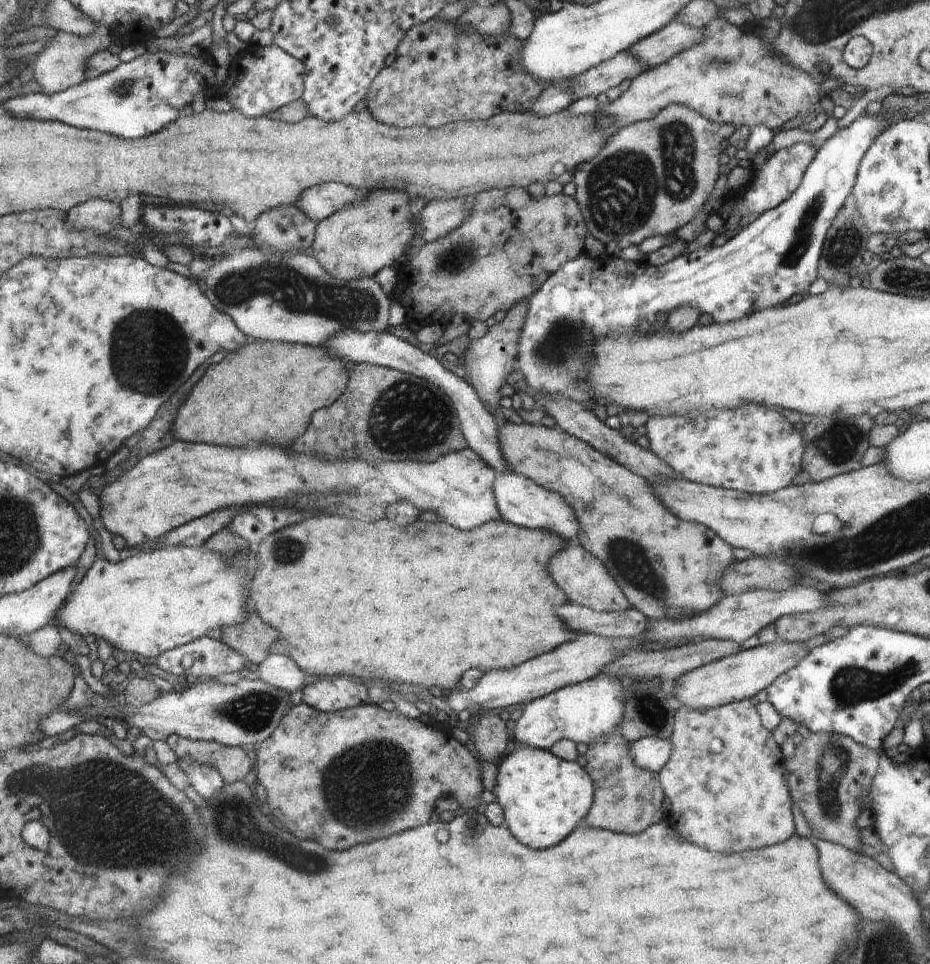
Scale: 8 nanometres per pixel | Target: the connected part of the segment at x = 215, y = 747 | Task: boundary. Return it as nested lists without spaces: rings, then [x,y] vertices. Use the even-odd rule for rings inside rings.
[[[180,735],[168,740],[178,759],[192,757],[200,762],[217,766],[228,783],[243,781],[252,770],[252,760],[241,747],[231,747],[214,741],[193,741]]]

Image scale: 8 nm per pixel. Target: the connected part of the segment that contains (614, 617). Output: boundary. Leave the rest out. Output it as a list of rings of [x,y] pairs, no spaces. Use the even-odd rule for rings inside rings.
[[[570,601],[558,608],[558,616],[576,636],[592,633],[611,639],[645,635],[650,622],[634,607],[616,612],[597,611]]]

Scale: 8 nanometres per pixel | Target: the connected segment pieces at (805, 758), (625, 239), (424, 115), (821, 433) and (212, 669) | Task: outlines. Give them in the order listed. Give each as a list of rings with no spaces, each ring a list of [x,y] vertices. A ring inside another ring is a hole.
[[[812,733],[796,746],[794,756],[786,759],[788,784],[813,836],[861,853],[858,851],[858,828],[854,824],[860,812],[858,800],[862,794],[868,795],[870,782],[878,773],[880,759],[872,749],[844,735]]]
[[[672,103],[647,121],[638,121],[618,128],[609,134],[607,144],[589,161],[578,166],[573,182],[576,193],[573,197],[582,210],[583,218],[588,223],[592,236],[603,242],[640,244],[650,236],[670,235],[676,228],[684,226],[694,218],[694,214],[706,207],[708,194],[713,192],[716,178],[720,174],[720,144],[737,128],[726,123],[714,124],[699,111],[686,105]]]
[[[434,17],[427,20],[425,23],[413,26],[403,37],[399,48],[395,50],[396,60],[387,66],[378,74],[370,86],[370,92],[368,93],[368,102],[366,102],[366,109],[369,113],[380,123],[395,127],[413,127],[413,126],[427,126],[428,128],[438,128],[448,123],[456,121],[481,121],[487,118],[494,117],[497,114],[503,112],[524,112],[524,110],[531,110],[531,106],[535,104],[536,100],[543,94],[543,90],[552,86],[555,82],[545,83],[539,79],[534,78],[531,74],[528,74],[523,67],[519,64],[518,56],[520,56],[520,50],[523,48],[526,42],[521,41],[519,38],[513,36],[512,33],[506,32],[502,36],[497,37],[481,37],[469,29],[462,29],[457,20],[450,22],[442,22],[438,17]]]
[[[834,413],[829,417],[813,415],[805,418],[805,428],[801,431],[806,452],[803,454],[802,469],[810,475],[812,481],[823,481],[858,470],[863,465],[862,456],[869,446],[869,434],[875,425],[874,413],[846,415]]]
[[[208,635],[174,650],[169,650],[165,655],[159,657],[159,665],[169,673],[193,680],[216,679],[220,674],[238,672],[238,670],[246,673],[251,667],[245,656],[236,652],[235,648],[223,640],[210,638]]]

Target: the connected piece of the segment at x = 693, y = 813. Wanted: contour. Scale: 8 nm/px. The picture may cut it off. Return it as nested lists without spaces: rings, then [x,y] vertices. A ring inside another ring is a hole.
[[[750,699],[706,710],[677,706],[674,715],[670,760],[660,778],[670,798],[669,821],[682,838],[712,852],[744,852],[748,846],[770,846],[794,834],[792,800],[784,784],[784,761],[778,744],[767,727],[760,724],[759,711]]]

